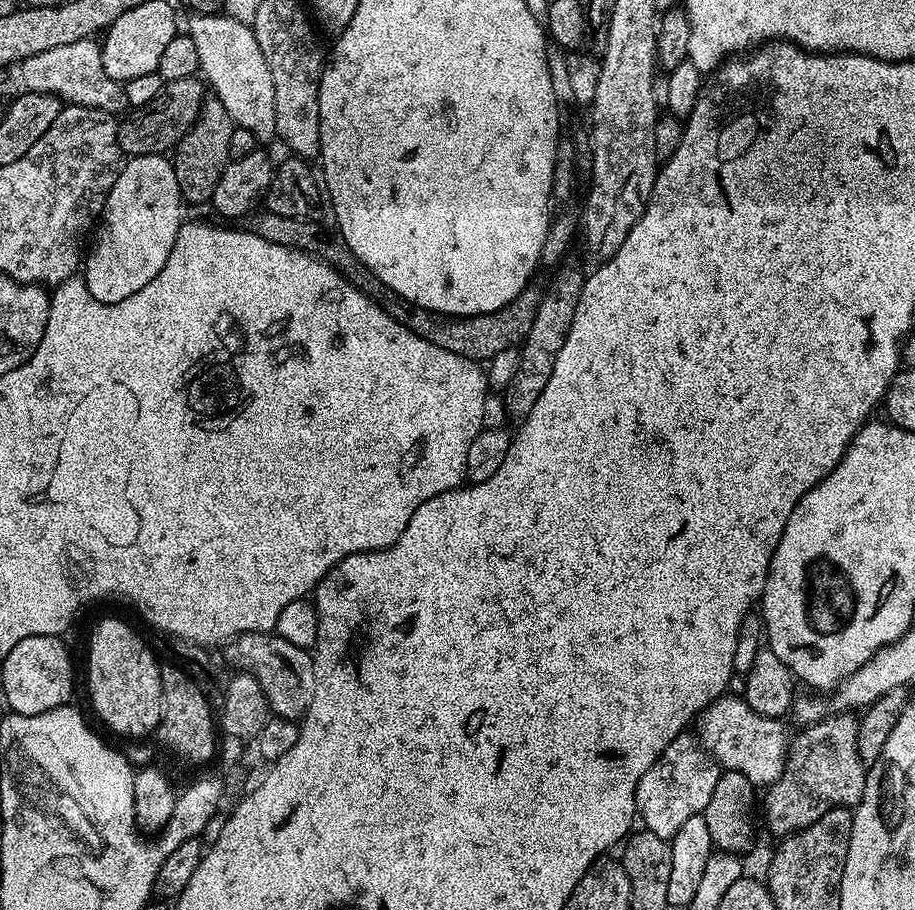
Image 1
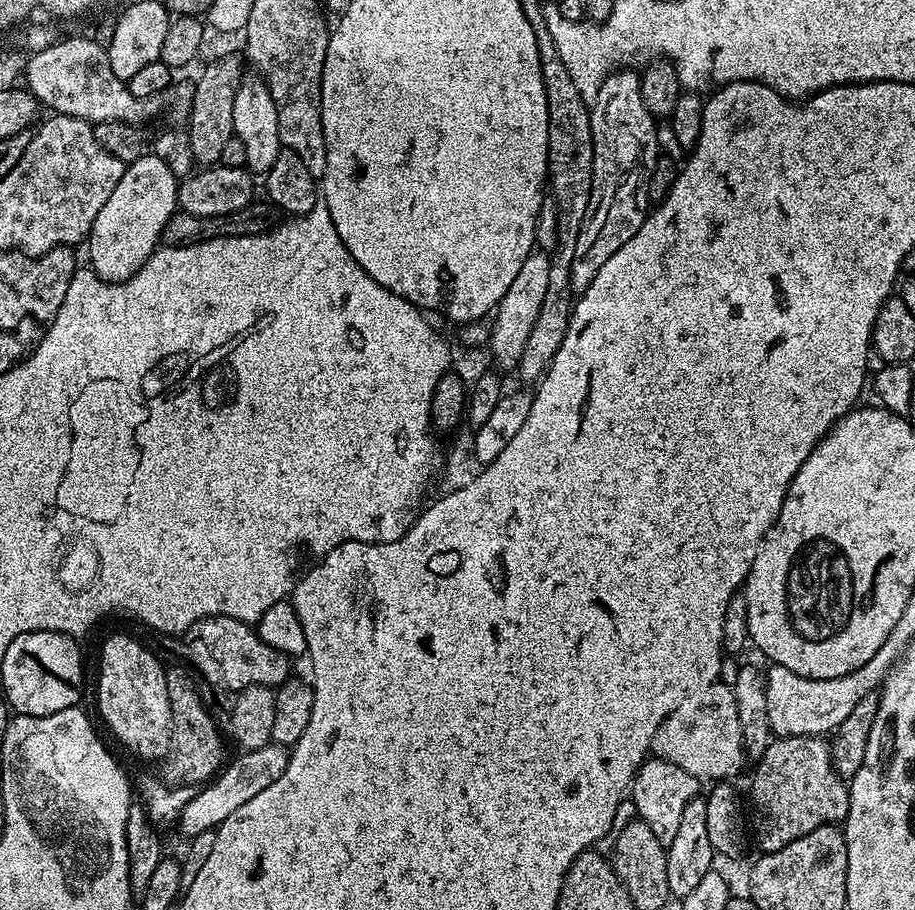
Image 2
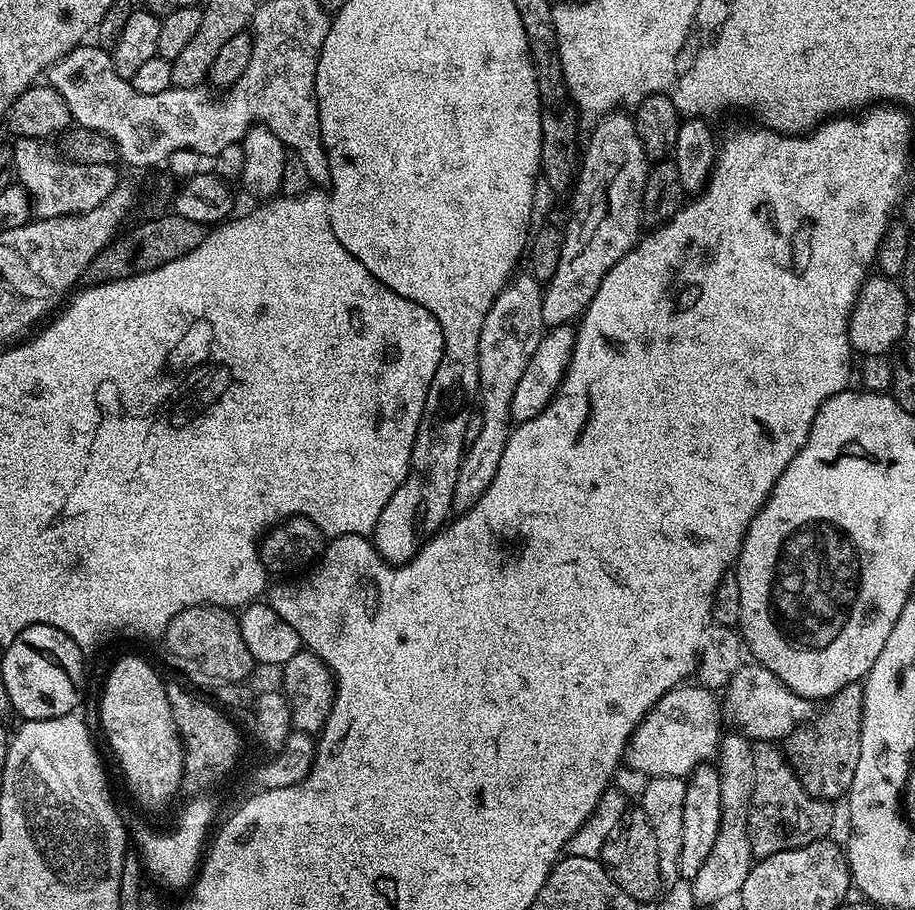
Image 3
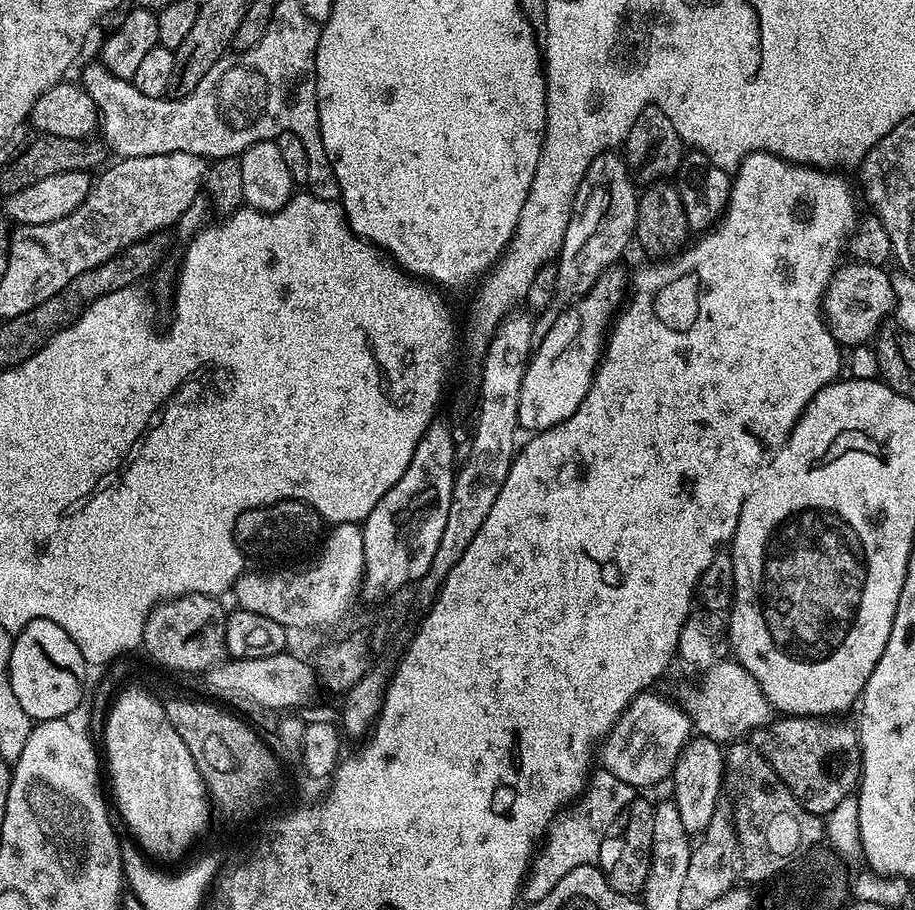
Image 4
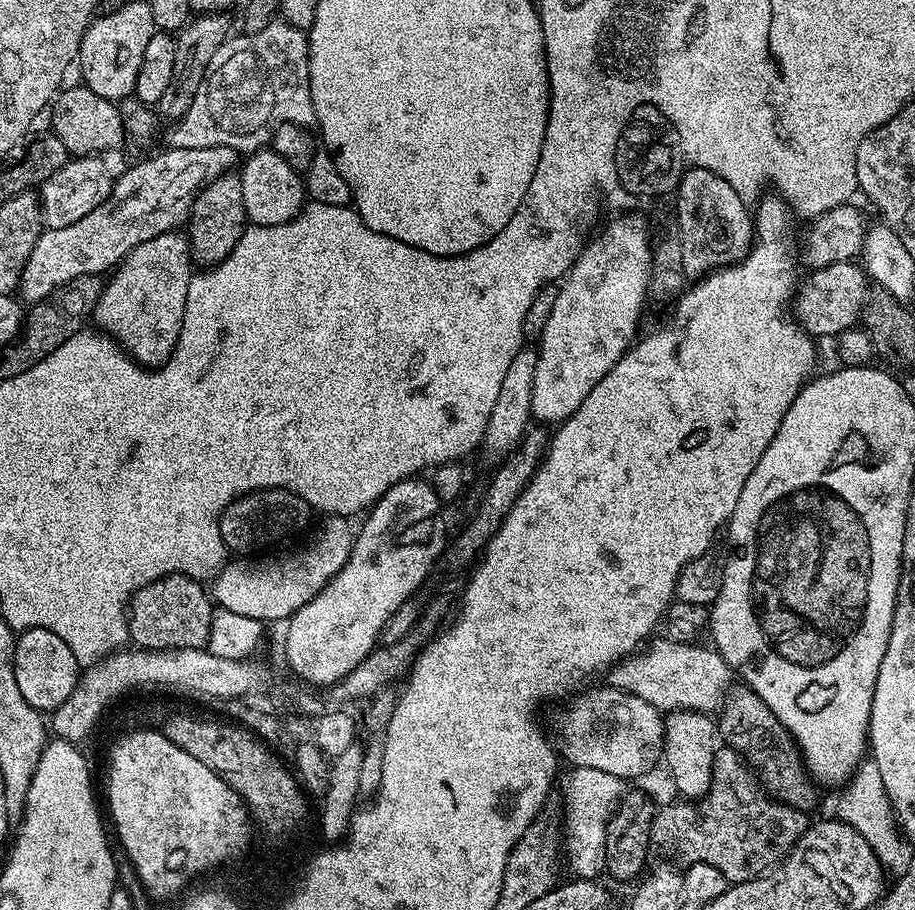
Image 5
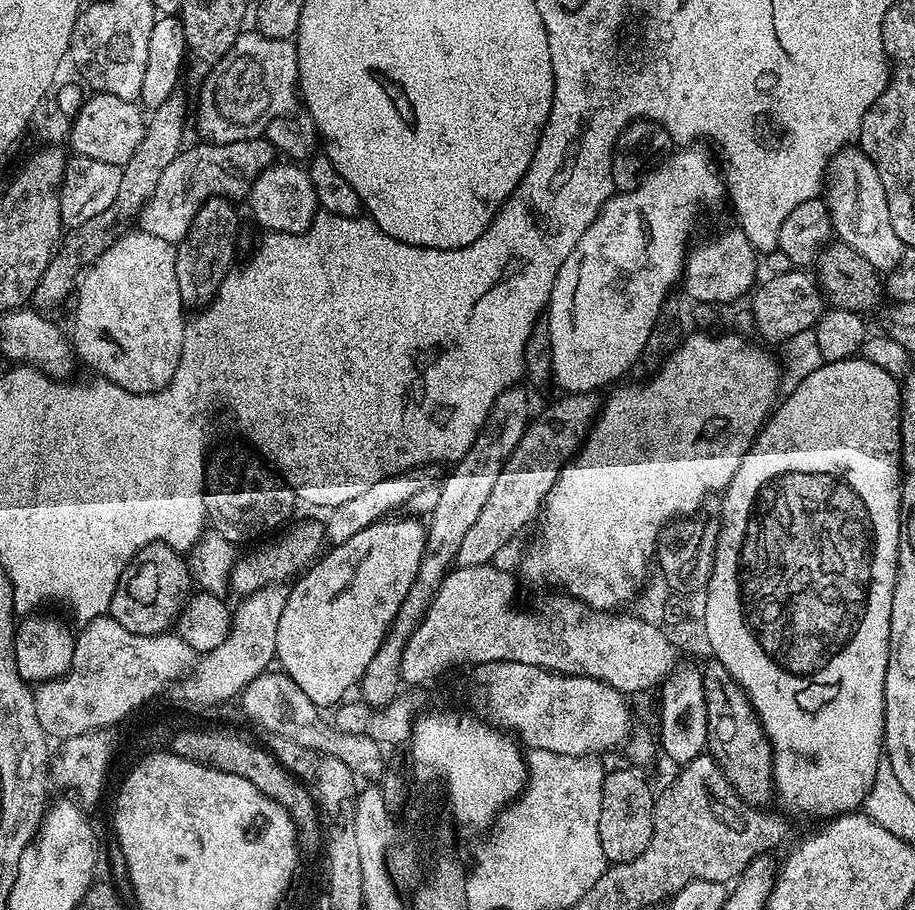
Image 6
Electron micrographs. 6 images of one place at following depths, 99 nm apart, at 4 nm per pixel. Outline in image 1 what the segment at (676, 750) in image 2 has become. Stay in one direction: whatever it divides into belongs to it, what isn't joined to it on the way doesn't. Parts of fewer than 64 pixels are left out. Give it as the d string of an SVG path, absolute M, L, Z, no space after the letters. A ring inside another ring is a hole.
M739 695L719 696L713 704L704 707L698 717L699 747L703 748L721 769L740 771L755 786L772 784L784 773L788 759L790 732L784 729L784 720L755 713Z

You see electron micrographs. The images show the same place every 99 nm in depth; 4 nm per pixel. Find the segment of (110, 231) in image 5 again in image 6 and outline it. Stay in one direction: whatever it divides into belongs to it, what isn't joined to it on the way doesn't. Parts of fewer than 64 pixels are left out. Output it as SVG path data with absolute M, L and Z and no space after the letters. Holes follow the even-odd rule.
M266 138L236 141L229 144L199 142L193 148L181 150L170 166L162 170L162 176L154 187L138 217L139 231L154 234L154 238L166 238L177 245L190 230L198 210L213 196L243 197L252 189L252 183L277 159L278 153Z

